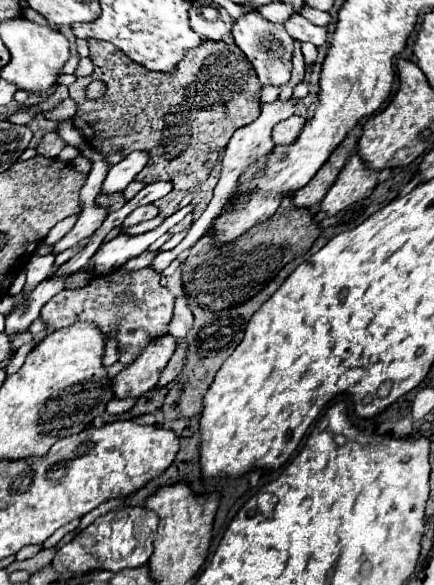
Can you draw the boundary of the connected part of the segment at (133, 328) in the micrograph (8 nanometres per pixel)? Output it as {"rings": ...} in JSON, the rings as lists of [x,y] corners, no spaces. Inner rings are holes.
{"rings":[[[144,268],[138,272],[118,270],[108,276],[94,276],[80,290],[62,290],[48,304],[44,304],[40,316],[48,322],[46,334],[72,326],[74,322],[96,322],[98,328],[110,336],[112,330],[120,342],[120,364],[130,364],[136,356],[154,340],[168,332],[168,324],[172,320],[174,294],[160,286],[160,274],[152,268]]]}

